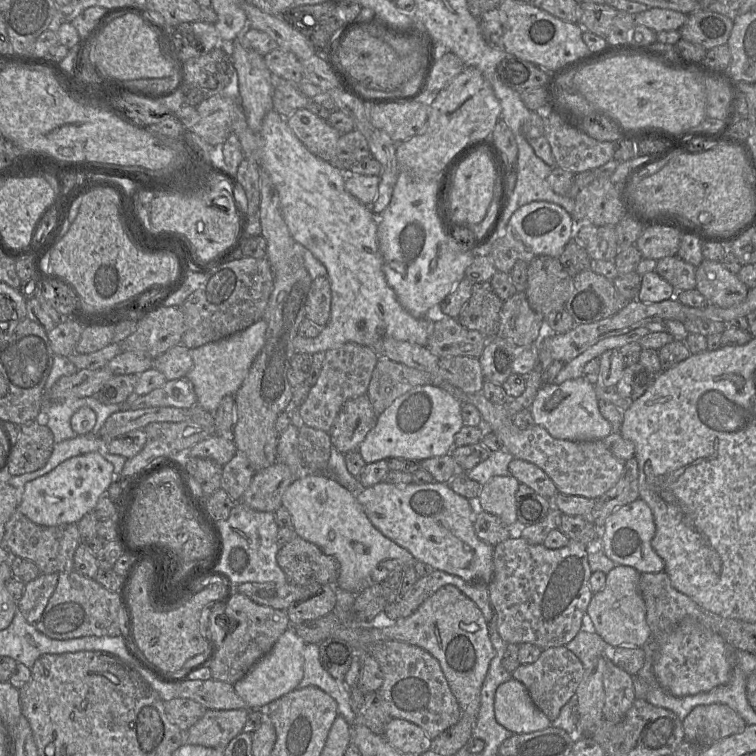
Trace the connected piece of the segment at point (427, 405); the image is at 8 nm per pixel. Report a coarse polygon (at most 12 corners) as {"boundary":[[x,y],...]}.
{"boundary":[[417,386],[378,415],[366,464],[446,455],[464,426],[457,398]]}

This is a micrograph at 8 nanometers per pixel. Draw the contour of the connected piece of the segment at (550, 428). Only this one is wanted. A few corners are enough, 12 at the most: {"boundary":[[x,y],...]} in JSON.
{"boundary":[[543,384],[534,423],[561,440],[603,440],[596,385]]}

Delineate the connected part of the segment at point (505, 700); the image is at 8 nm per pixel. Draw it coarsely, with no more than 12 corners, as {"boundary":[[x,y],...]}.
{"boundary":[[498,686],[496,721],[513,734],[546,729],[551,721],[526,687]]}

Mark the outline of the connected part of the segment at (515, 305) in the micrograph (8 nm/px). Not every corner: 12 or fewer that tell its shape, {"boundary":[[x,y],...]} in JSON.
{"boundary":[[525,291],[502,305],[497,336],[527,347],[544,322]]}

